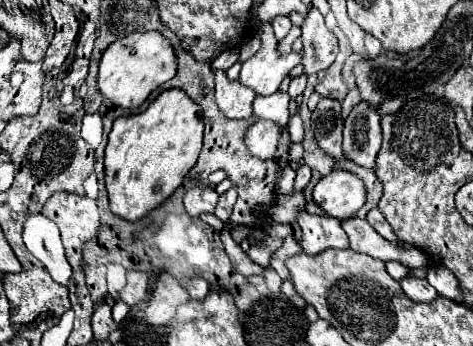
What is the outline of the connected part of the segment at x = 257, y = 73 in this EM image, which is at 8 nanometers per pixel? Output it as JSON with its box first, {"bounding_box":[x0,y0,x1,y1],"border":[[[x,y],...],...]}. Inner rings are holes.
{"bounding_box":[239,21,299,95],"border":[[[269,21],[261,23],[259,37],[263,41],[263,47],[243,63],[239,81],[251,87],[257,95],[271,95],[279,89],[285,75],[299,65],[299,53],[279,55],[275,51],[277,39]]]}

